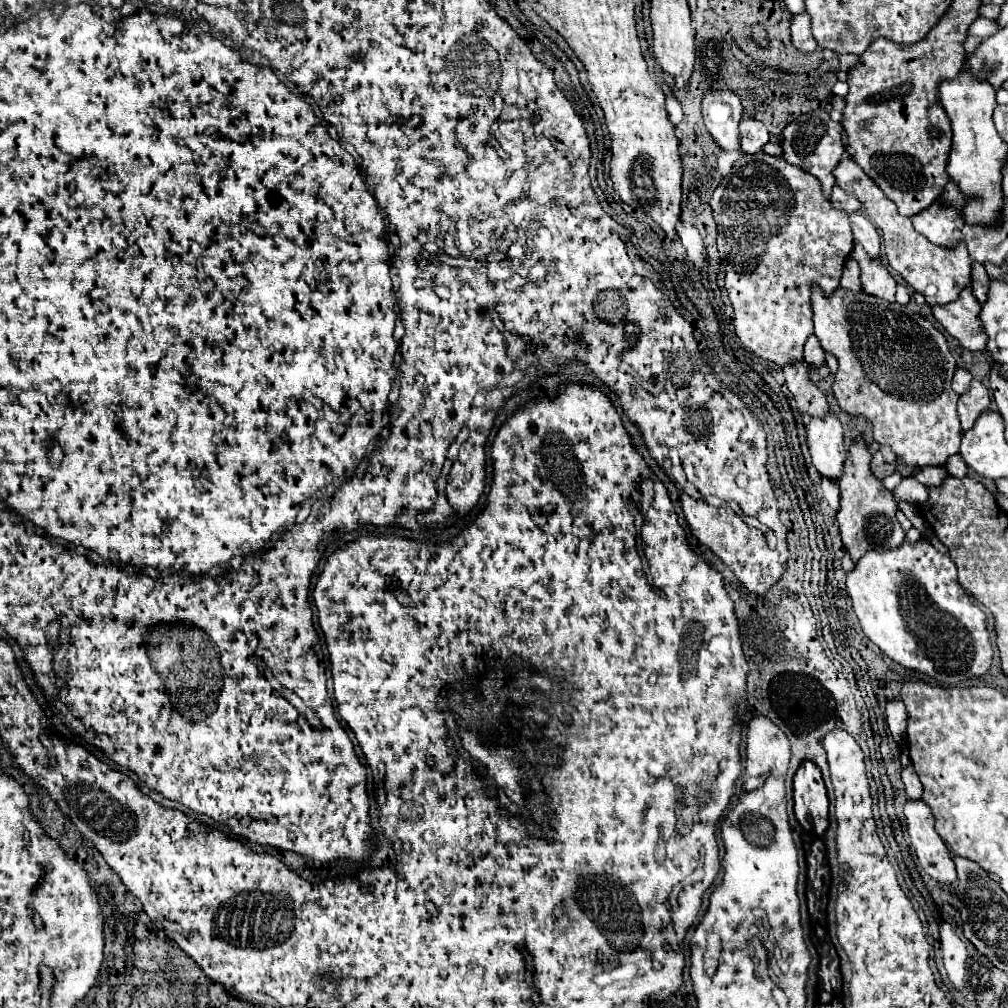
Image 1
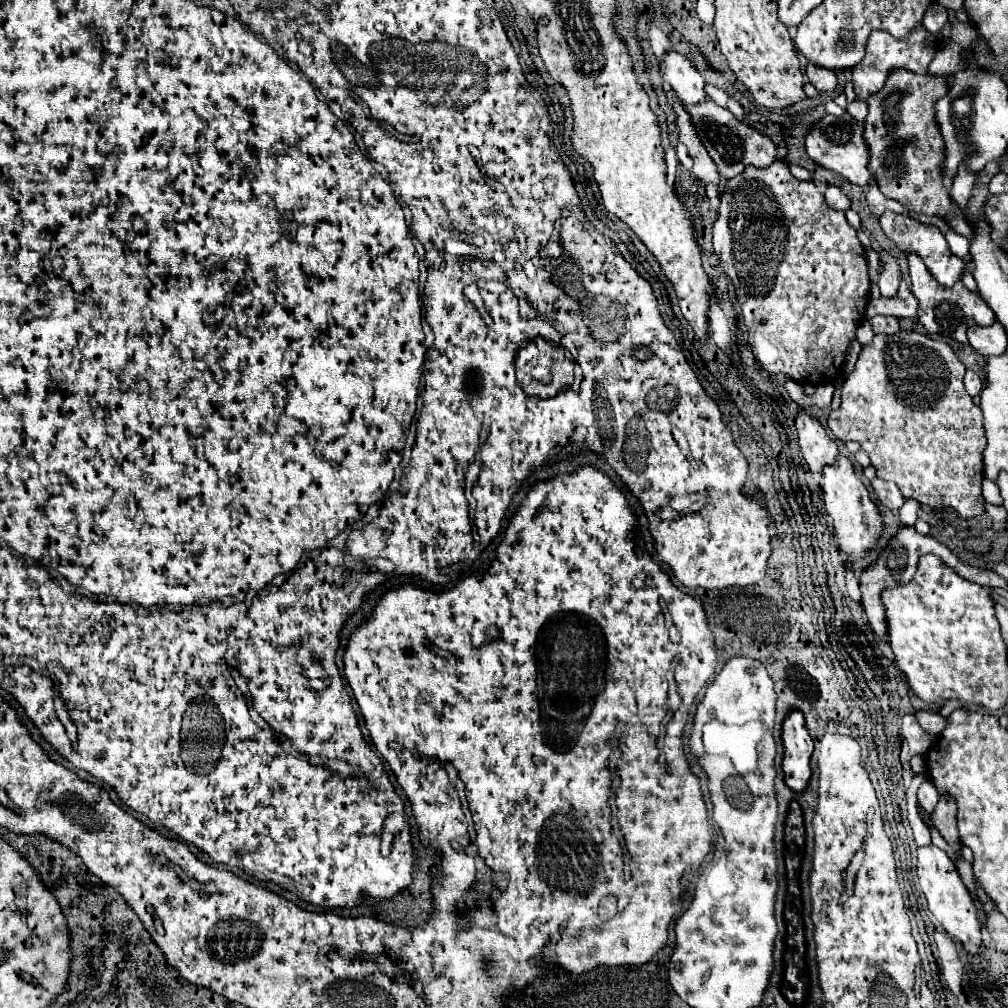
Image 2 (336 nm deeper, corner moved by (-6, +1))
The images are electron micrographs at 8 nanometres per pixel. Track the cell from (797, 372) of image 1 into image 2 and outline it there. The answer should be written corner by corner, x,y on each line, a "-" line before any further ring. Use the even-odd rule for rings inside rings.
799,413
795,419
795,427
803,459
813,473
823,471
825,465
833,465
833,461
837,461
837,441
829,437
817,417

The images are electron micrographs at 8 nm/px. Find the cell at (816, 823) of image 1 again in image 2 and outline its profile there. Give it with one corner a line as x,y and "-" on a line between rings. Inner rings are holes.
801,711
789,713
781,727
781,743
783,743
783,773
785,783
793,791
803,791
811,777
809,759
813,753
813,739
807,733
805,717

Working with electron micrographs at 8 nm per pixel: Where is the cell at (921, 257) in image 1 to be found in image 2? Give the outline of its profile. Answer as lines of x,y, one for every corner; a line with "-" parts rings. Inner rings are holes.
909,255
907,261
909,261
909,275
911,275
911,293
919,301
917,319
925,327
927,333
931,333
931,335
937,333
941,337
949,337
959,343
967,343
965,333
969,327
973,327
973,325
989,327
995,323
995,313
991,311
991,307
983,301
983,297
979,293
969,291
961,281
949,289
939,285
937,281
933,281
933,277
929,275
929,271
925,269
923,261
917,255

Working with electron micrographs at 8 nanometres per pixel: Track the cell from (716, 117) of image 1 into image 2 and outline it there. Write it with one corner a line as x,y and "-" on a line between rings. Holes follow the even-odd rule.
667,51
661,65
663,81
671,85
671,89
677,93
677,97
683,103
699,103
705,99
705,81
701,73
693,67
693,63
679,55
677,51

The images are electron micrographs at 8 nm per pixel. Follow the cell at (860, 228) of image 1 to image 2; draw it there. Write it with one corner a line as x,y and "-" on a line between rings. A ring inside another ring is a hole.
881,251
879,259
885,263
885,271
879,275
879,291
881,297
895,297
899,291
899,283
901,283
901,271
899,271
899,263
891,253

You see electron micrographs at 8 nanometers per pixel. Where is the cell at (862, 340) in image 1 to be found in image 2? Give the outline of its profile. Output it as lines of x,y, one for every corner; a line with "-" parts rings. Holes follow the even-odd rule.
901,331
897,335
875,335
873,343
869,347
865,347
855,363
853,373
847,377
847,381
841,387
841,407
839,411
831,411
829,413
829,431
835,435
835,439
839,441
857,441
861,445
861,449
869,455
871,465
877,471
877,477
885,479
885,481
893,481
901,495
907,499
915,499
919,503
925,503
937,511
945,511
945,509
953,509
957,513
959,519
971,519
977,517
981,513
985,513
985,503
983,503
983,495
981,495
981,481
983,481
983,469
981,469
981,453
985,449
985,431
983,431
983,417
981,417
981,409
973,403
973,399
967,395
965,385
963,385
963,375
965,375
965,367
963,363
955,357
953,349
949,345
945,345
943,341
935,341
927,335
921,335
917,331

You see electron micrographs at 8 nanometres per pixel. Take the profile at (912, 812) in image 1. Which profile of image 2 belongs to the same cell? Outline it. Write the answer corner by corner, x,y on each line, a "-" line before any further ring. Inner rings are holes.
935,845
919,847
917,875
919,875
921,891
923,891
925,899
927,899
929,911
935,915
935,919
941,923
941,927
947,931
947,935
955,937
969,955
977,955
979,949
983,947
983,941
981,941
981,923
977,919
977,909
973,905
971,893
963,885
963,881
961,881
961,877
957,873
955,863
947,857
945,851
941,851

